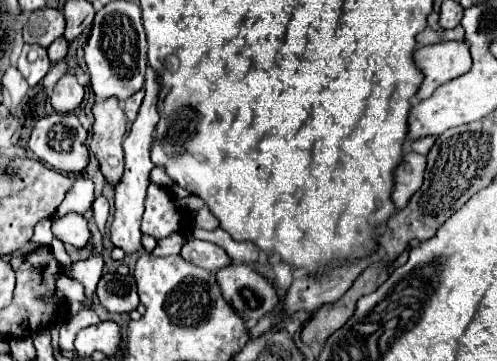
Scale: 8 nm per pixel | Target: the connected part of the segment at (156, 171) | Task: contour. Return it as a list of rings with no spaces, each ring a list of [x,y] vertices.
[[[154,167],[150,173],[150,182],[156,183],[161,187],[171,187],[173,185],[173,181],[168,177],[165,173],[163,167]]]

